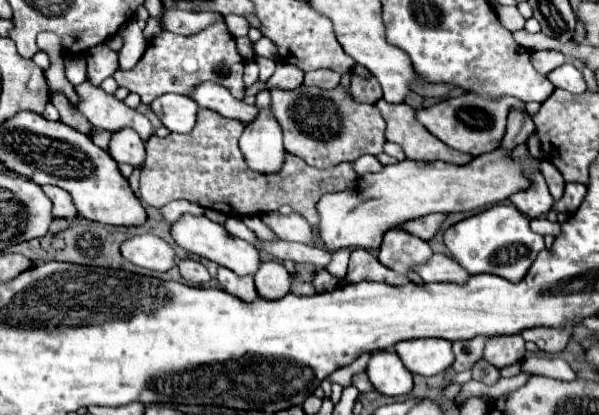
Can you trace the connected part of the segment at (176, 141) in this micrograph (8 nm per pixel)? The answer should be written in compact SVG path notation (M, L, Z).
M200 108L198 120L188 134L170 134L166 138L152 136L146 142L146 164L140 176L140 198L144 204L162 208L172 200L190 200L202 208L218 210L226 216L248 216L278 210L288 204L294 212L302 214L310 226L318 226L320 216L316 214L316 202L326 192L346 190L358 174L352 164L320 170L306 166L300 158L288 154L284 170L270 178L270 174L252 174L244 166L244 156L238 148L238 138L244 130L242 122L222 118L212 110Z

